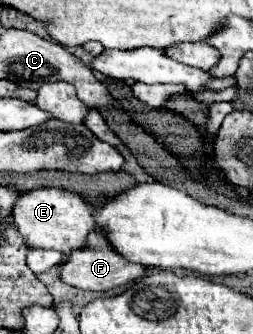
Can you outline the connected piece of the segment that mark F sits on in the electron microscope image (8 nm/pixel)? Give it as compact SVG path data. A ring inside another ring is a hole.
M96 231L92 233L92 237L88 237L88 249L82 249L80 253L70 253L66 263L62 265L62 273L60 279L72 287L78 289L88 289L88 291L108 291L114 287L122 287L128 285L136 279L140 279L144 273L148 271L148 267L138 265L128 261L126 257L122 257L108 241L104 231Z

